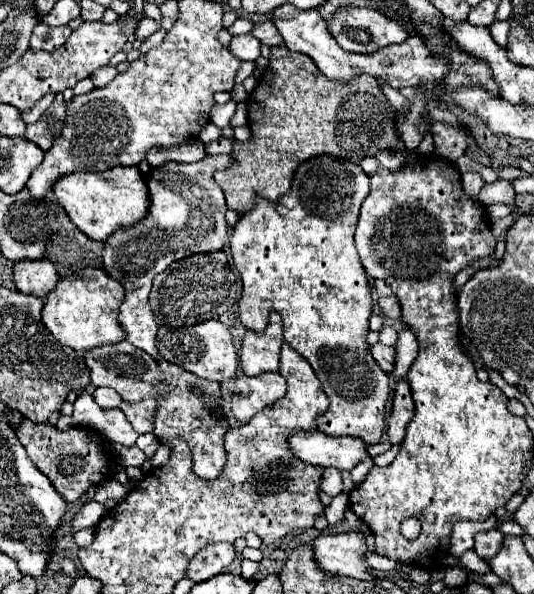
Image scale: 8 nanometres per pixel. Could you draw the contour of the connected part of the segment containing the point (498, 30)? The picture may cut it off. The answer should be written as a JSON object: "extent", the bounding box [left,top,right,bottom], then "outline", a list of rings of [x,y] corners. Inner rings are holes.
{"extent":[489,21,509,47],"outline":[[[495,21],[491,27],[489,27],[495,43],[499,47],[505,47],[507,45],[507,35],[509,35],[509,23],[507,21]]]}

